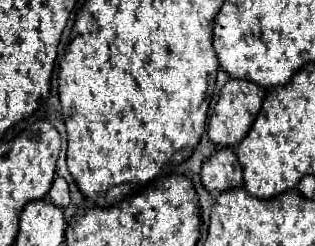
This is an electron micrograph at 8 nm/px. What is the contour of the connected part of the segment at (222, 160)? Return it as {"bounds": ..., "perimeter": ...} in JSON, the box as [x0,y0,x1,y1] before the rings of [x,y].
{"bounds":[201,148,243,194],"perimeter":[[[233,148],[217,150],[203,164],[201,182],[209,194],[221,194],[225,190],[231,190],[243,184],[243,170]]]}

